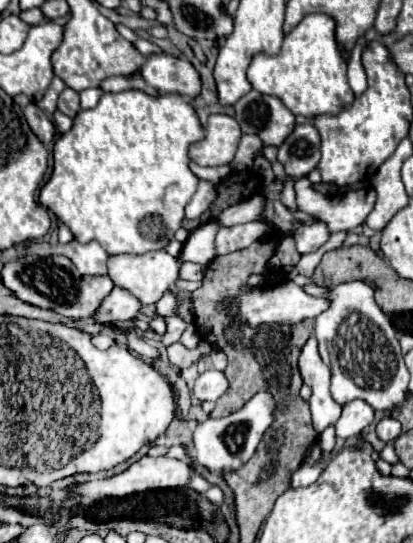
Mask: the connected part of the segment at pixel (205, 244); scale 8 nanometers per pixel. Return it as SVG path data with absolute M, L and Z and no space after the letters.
M211 220L189 234L189 240L183 244L181 260L189 262L205 262L205 266L217 256L215 252L215 234L219 232L219 220Z

